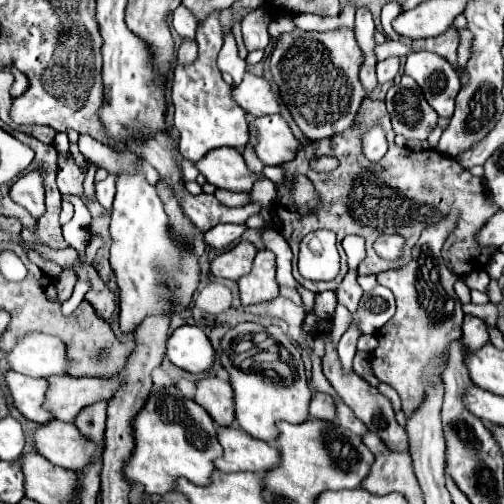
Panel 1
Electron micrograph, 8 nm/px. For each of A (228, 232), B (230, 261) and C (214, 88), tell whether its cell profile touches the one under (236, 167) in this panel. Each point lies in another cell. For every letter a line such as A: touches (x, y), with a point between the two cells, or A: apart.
A: apart
B: apart
C: touches (217, 148)

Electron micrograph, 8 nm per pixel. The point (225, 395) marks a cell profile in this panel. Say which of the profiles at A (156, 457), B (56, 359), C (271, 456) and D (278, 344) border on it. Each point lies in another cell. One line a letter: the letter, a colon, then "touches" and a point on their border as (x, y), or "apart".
A: touches (207, 412)
B: apart
C: touches (227, 426)
D: touches (233, 402)

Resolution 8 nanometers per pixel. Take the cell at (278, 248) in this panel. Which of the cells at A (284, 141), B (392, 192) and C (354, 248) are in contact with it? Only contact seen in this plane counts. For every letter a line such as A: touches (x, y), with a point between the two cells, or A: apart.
A: apart
B: touches (284, 238)
C: apart

